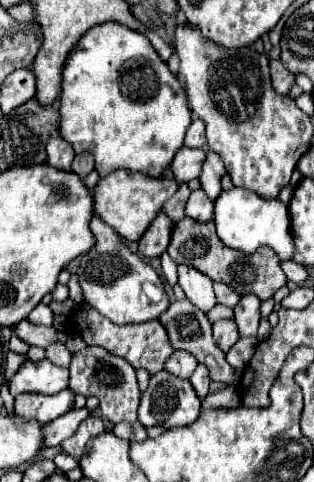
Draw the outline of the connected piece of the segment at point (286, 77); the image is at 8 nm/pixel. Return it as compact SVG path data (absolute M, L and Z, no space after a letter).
M270 59L270 77L272 77L272 89L276 93L288 93L288 89L294 85L294 75L282 65L282 61Z

